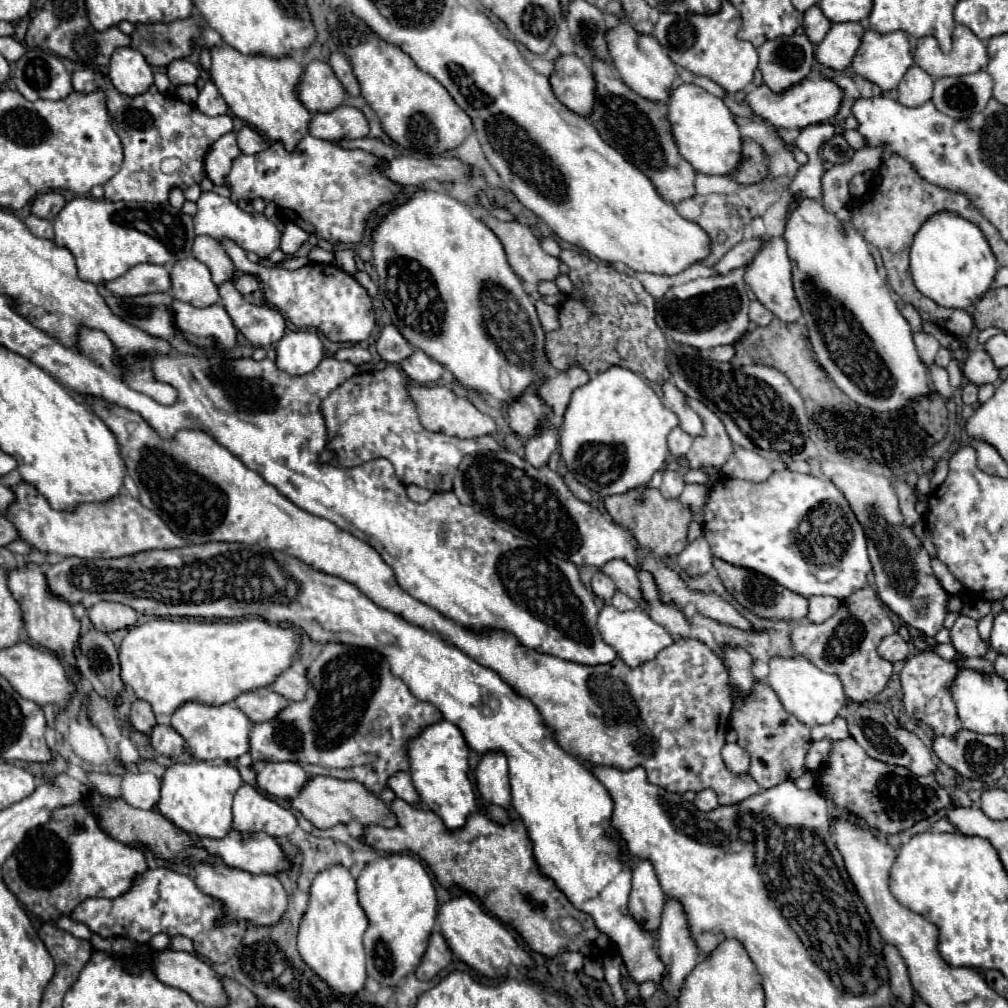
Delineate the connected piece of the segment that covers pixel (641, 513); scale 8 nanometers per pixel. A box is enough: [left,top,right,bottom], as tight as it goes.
[604,488,694,556]

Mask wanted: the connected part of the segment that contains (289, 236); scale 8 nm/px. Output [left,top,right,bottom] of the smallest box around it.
[280,222,308,254]

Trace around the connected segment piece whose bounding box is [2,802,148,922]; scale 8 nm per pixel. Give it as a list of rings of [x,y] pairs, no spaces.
[[[78,802],[54,810],[50,822],[32,828],[2,866],[2,878],[28,912],[46,922],[56,922],[86,898],[118,898],[126,894],[134,878],[146,870],[146,848],[110,838],[100,828],[98,814]]]

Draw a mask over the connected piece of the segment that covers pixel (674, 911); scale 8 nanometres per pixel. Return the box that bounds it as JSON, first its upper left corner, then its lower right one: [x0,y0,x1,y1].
[658,898,698,998]

